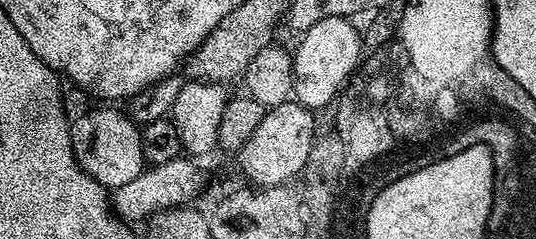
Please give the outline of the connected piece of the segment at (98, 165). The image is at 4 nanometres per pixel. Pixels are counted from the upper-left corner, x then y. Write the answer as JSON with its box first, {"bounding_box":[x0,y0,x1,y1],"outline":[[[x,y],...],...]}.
{"bounding_box":[71,105,146,189],"outline":[[[100,105],[97,111],[88,111],[80,120],[71,124],[72,148],[78,165],[103,187],[115,189],[126,181],[134,181],[146,170],[142,151],[141,128],[131,115],[123,110],[115,111],[115,106]]]}

